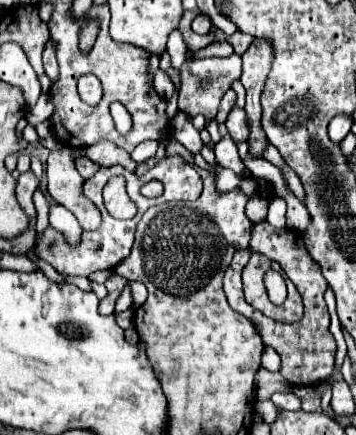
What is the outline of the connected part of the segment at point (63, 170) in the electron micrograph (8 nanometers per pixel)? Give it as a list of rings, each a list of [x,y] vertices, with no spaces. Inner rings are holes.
[[[70,147],[50,151],[46,161],[46,177],[48,177],[48,193],[54,197],[56,203],[64,205],[76,215],[84,231],[94,231],[94,227],[100,227],[102,215],[98,207],[94,207],[94,203],[90,203],[82,195],[84,177],[76,169]]]

